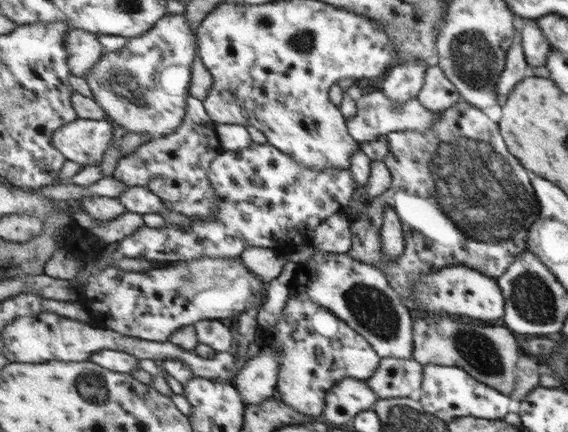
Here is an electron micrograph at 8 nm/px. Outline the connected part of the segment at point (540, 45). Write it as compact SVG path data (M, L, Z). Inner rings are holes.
M525 17L520 22L523 26L523 55L527 67L544 65L551 47L546 38L542 36L536 19L527 19Z

